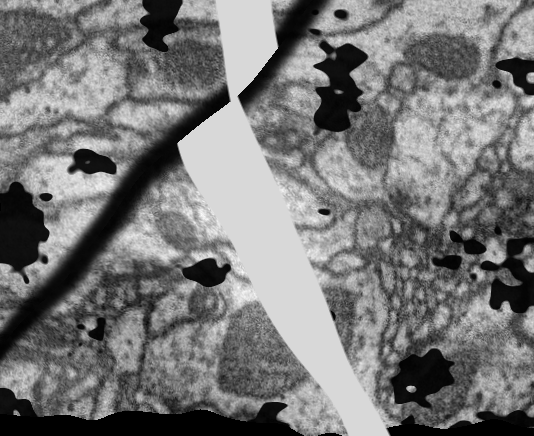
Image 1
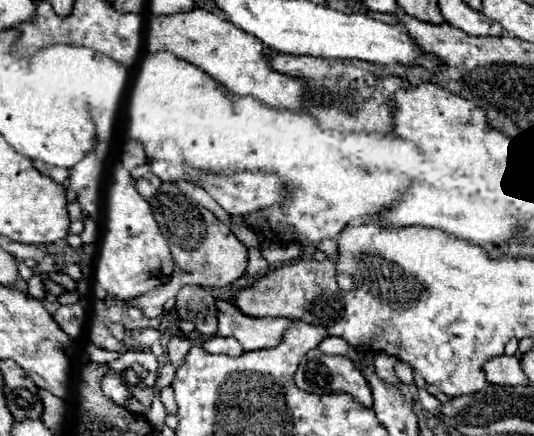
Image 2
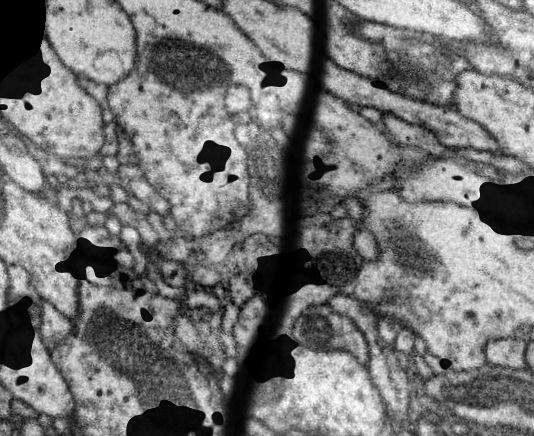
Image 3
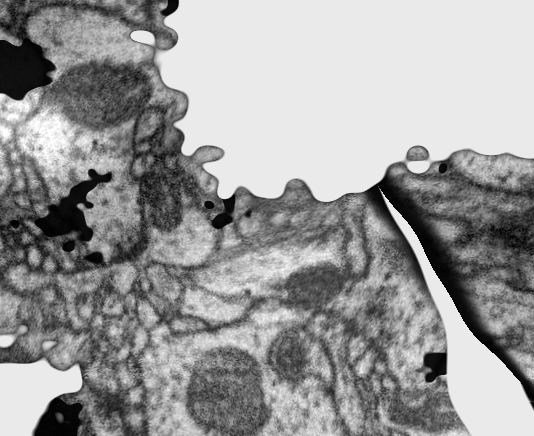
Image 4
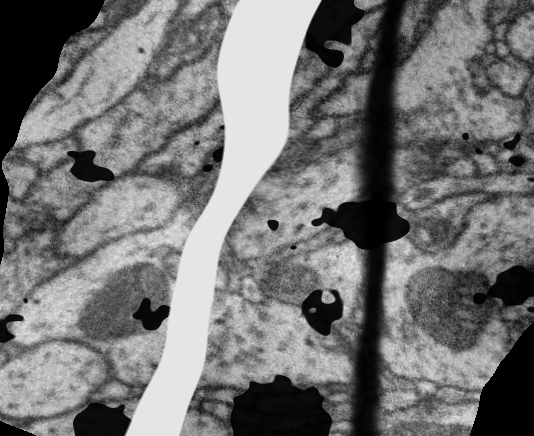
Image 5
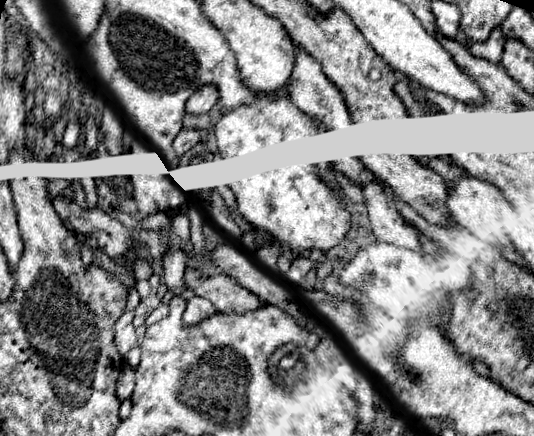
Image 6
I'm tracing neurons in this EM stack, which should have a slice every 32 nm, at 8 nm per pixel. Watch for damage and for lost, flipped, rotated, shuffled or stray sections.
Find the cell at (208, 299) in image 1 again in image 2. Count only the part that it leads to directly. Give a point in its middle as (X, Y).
(320, 374)

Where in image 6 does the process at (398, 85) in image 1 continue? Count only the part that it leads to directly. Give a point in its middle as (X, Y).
(204, 101)

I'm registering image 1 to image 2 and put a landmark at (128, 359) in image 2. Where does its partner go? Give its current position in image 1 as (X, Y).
(427, 286)

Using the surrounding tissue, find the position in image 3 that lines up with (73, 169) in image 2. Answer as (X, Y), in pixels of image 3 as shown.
(112, 90)

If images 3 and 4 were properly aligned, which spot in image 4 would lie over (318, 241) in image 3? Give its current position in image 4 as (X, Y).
(299, 261)

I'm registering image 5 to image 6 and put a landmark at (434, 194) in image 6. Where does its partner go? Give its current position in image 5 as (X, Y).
(308, 57)

